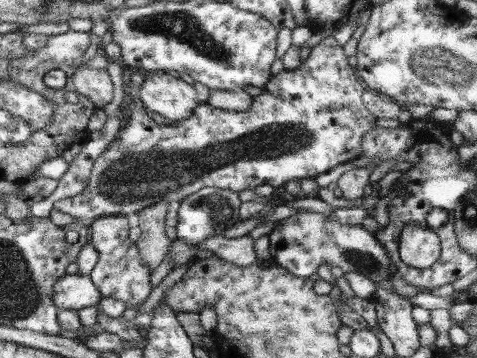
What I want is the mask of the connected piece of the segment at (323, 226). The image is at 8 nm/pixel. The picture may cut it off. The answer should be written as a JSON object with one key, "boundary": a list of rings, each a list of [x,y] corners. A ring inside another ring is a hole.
{"boundary":[[[297,209],[295,215],[277,223],[268,238],[269,252],[274,263],[287,268],[296,276],[313,276],[324,262],[330,267],[341,267],[345,272],[361,273],[375,285],[379,282],[388,283],[389,275],[396,272],[391,265],[389,251],[383,246],[381,239],[375,239],[375,234],[363,229],[362,225],[339,223],[335,215],[327,217],[324,213]]]}

